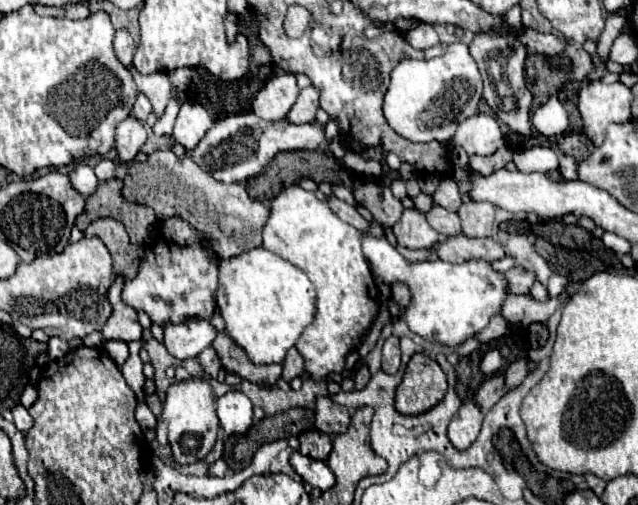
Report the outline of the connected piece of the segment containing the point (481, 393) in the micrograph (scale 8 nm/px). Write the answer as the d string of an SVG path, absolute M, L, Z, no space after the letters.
M494 374L492 378L482 382L482 386L476 394L476 404L482 410L490 410L506 392L508 392L508 388L504 384L504 374Z

